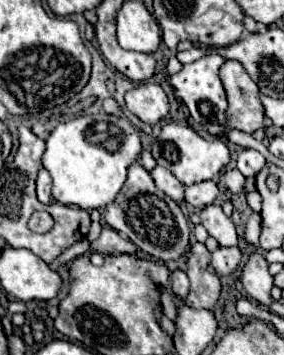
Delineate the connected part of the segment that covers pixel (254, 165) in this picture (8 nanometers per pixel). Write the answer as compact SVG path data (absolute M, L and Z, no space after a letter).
M243 149L237 157L237 169L246 178L255 177L263 169L263 155L253 149Z

